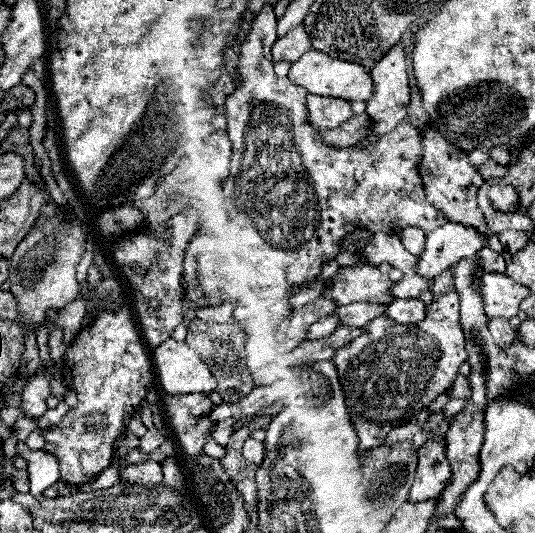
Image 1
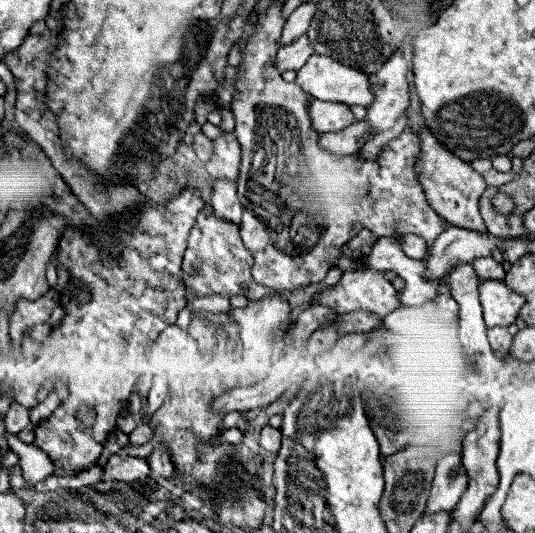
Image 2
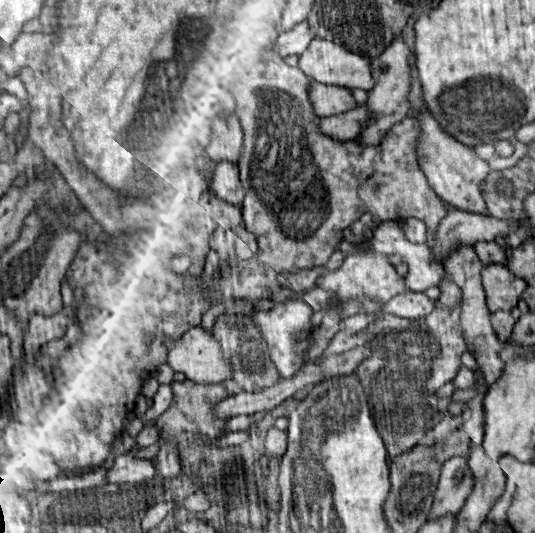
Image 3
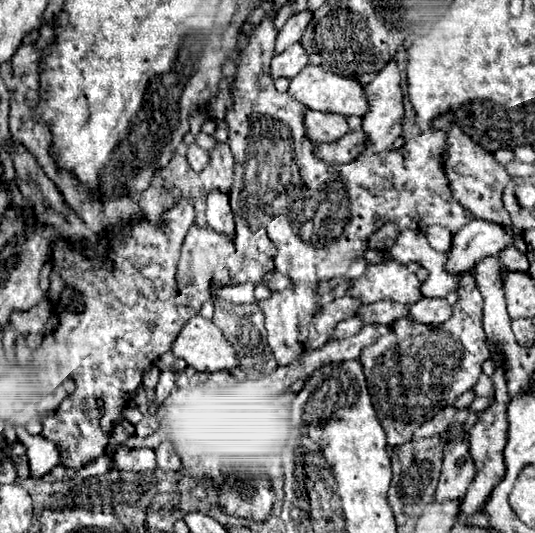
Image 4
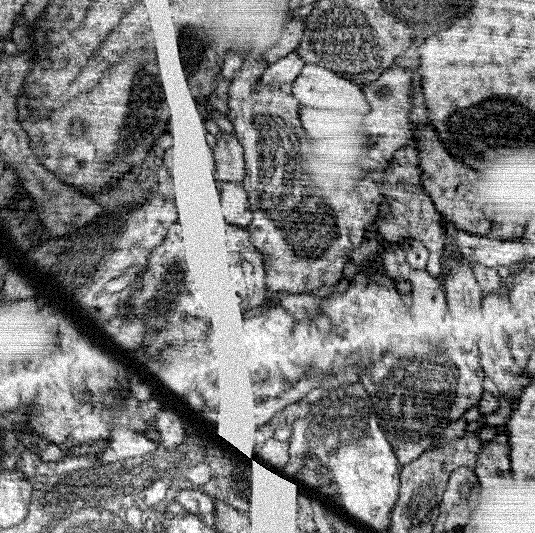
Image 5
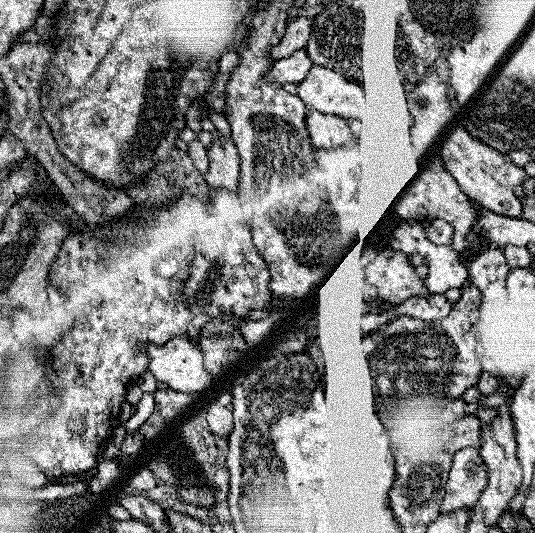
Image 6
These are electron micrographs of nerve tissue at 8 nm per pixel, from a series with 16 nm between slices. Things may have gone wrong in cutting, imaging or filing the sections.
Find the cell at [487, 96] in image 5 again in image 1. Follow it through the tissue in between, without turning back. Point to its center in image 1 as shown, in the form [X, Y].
[491, 64]

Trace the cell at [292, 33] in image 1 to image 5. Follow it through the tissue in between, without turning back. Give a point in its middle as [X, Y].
[285, 71]

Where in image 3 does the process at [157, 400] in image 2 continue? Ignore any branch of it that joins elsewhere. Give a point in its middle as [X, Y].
[162, 401]

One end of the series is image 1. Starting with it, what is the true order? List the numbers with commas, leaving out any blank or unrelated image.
1, 4, 2, 3, 6, 5

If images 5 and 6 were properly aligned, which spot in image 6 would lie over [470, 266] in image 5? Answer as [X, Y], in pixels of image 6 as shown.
[499, 244]

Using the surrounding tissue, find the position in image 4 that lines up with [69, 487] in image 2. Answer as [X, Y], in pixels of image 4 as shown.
[75, 477]

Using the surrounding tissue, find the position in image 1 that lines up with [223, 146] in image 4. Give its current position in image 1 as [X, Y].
[219, 132]

